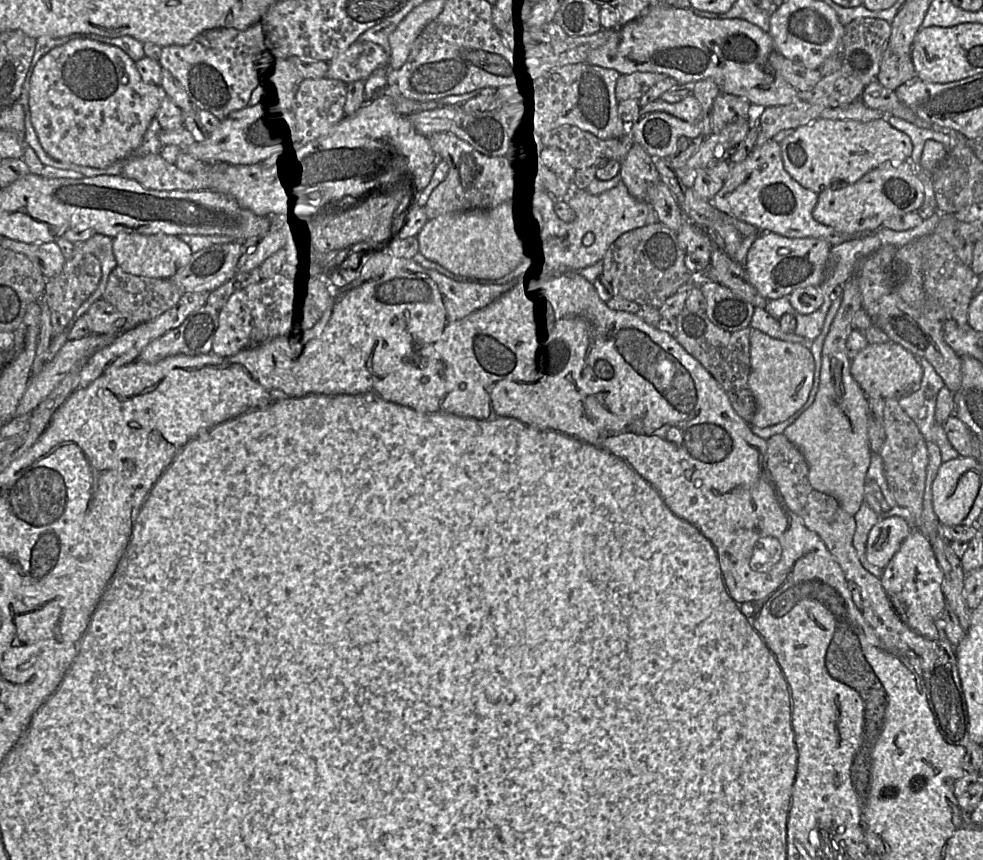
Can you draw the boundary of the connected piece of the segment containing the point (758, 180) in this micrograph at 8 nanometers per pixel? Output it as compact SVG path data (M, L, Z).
M770 139L754 149L743 162L731 164L731 171L723 187L711 200L719 211L751 224L761 232L772 232L789 238L824 239L832 245L849 242L869 233L844 233L813 217L818 193L803 187L785 170L780 142Z

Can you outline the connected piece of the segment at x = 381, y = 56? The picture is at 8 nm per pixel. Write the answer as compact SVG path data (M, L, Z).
M370 41L355 42L328 62L326 78L346 84L366 80L376 69L388 65L383 47Z

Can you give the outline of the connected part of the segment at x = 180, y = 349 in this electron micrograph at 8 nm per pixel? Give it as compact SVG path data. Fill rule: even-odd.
M208 305L194 311L177 328L151 341L136 361L156 363L175 355L196 356L211 353L218 328L219 310Z

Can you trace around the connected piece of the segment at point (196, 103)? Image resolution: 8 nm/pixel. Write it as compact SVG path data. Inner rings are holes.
M258 22L241 30L208 30L187 44L162 47L158 62L181 85L194 108L207 111L221 121L229 113L250 105L252 92L268 77L275 60L266 48Z

